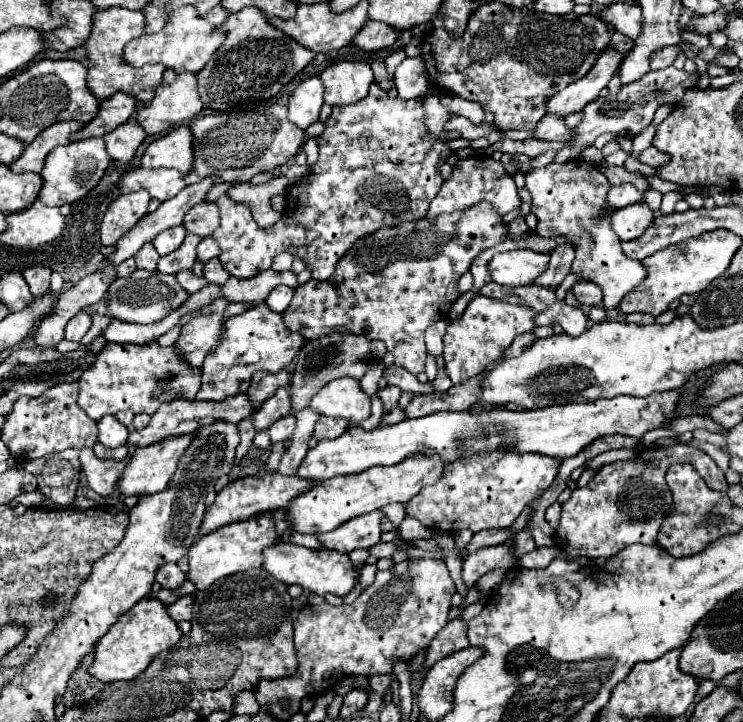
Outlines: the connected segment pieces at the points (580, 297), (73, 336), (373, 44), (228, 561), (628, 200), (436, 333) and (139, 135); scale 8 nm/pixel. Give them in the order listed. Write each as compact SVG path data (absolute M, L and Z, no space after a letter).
M579 281L571 287L575 299L583 305L601 305L601 299L603 299L603 293L599 291L599 287L595 283L589 283L589 281Z
M79 311L79 315L75 315L67 323L67 327L65 327L65 339L79 343L83 339L83 335L89 331L89 327L91 327L91 313Z
M367 21L363 29L353 37L353 45L365 53L373 53L379 49L387 49L395 43L397 31L389 25L381 25L377 21Z
M257 513L257 517L249 517L245 521L231 523L223 529L217 529L215 533L203 535L197 539L197 543L189 549L189 573L187 579L197 585L197 589L207 589L213 581L239 573L249 571L253 567L263 565L263 549L269 549L277 543L277 529L271 513Z
M623 183L623 185L611 187L607 199L609 199L611 209L619 209L619 207L631 205L635 201L641 201L641 191L637 191L631 183Z
M433 323L427 333L425 333L425 345L427 345L427 353L433 357L439 357L443 351L443 335L445 335L445 327L447 323Z
M127 121L119 129L113 129L111 133L103 135L103 141L107 143L105 147L107 155L113 161L121 161L121 163L129 163L133 159L143 139L145 139L145 131L135 121Z

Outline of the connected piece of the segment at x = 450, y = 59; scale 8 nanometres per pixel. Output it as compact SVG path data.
M489 1L473 11L463 35L455 37L445 29L433 29L421 45L421 57L433 85L447 89L461 99L485 103L485 109L491 109L497 127L533 129L547 115L547 97L585 77L587 71L595 65L601 51L607 49L609 41L611 35L607 25L595 15L547 15L537 13L533 7L515 9L499 1Z

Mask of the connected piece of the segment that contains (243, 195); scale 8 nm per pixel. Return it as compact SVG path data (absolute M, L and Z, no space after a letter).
M279 175L265 185L253 185L253 183L233 185L227 189L227 195L233 201L247 205L253 213L253 219L261 227L269 227L281 217L277 211L271 209L271 197L273 195L285 195L287 191L289 191L289 181L285 175Z

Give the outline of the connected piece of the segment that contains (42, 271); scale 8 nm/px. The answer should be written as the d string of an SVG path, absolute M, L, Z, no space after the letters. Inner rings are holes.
M35 265L35 267L25 269L25 271L23 271L23 277L25 277L25 281L29 283L33 297L39 297L39 293L47 293L47 289L49 289L51 269L41 267L41 265Z

